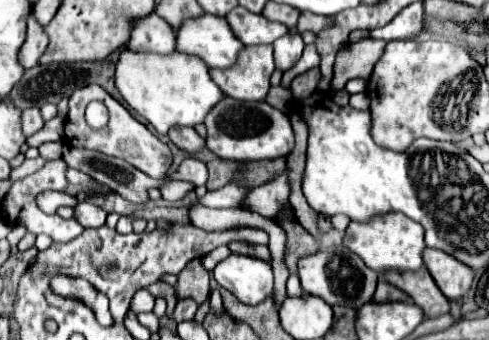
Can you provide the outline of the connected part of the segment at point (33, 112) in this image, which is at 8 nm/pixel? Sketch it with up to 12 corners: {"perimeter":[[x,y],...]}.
{"perimeter":[[38,107],[22,111],[22,133],[40,131],[44,121]]}

